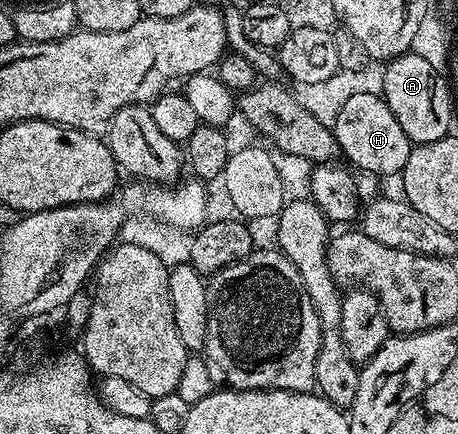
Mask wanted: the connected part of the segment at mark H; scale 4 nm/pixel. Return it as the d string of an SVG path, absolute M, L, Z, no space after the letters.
M378 93L353 95L353 99L347 100L345 107L341 107L341 115L337 115L333 132L340 154L344 158L347 156L346 160L356 170L364 169L365 172L376 173L379 177L402 174L413 148L405 131L401 131L401 123L397 123L393 111L389 111L386 101Z

